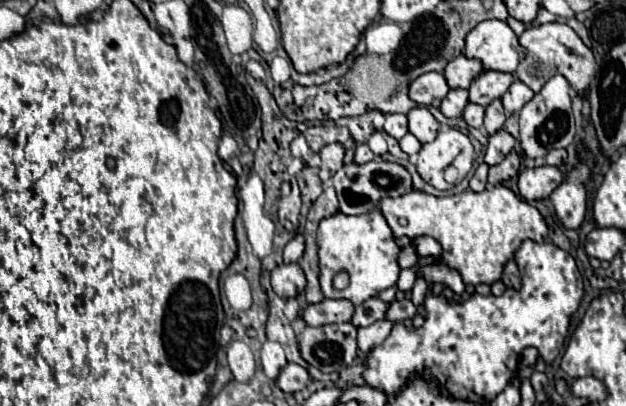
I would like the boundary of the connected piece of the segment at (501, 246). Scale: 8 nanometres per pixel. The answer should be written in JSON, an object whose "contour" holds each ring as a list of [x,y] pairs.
{"contour":[[[496,184],[484,192],[460,192],[454,196],[438,198],[420,190],[410,190],[398,198],[382,198],[378,210],[392,228],[394,238],[408,236],[410,240],[418,236],[430,236],[442,246],[440,256],[420,258],[418,266],[428,266],[442,262],[448,268],[456,270],[464,284],[492,284],[500,280],[502,268],[508,260],[514,258],[516,248],[526,240],[542,242],[548,226],[540,212],[520,200],[510,188]]]}

